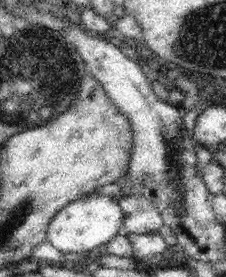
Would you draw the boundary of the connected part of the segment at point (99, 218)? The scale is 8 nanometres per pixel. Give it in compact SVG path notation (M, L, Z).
M92 193L69 203L53 217L47 229L47 241L63 253L88 253L114 239L122 225L123 211L118 199Z

